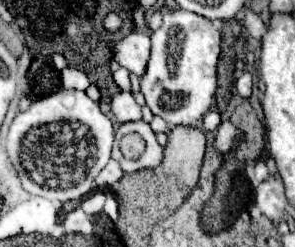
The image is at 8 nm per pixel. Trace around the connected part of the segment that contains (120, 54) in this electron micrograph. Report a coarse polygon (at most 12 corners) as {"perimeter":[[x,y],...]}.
{"perimeter":[[133,31],[115,45],[113,59],[137,77],[149,61],[149,35]]}

